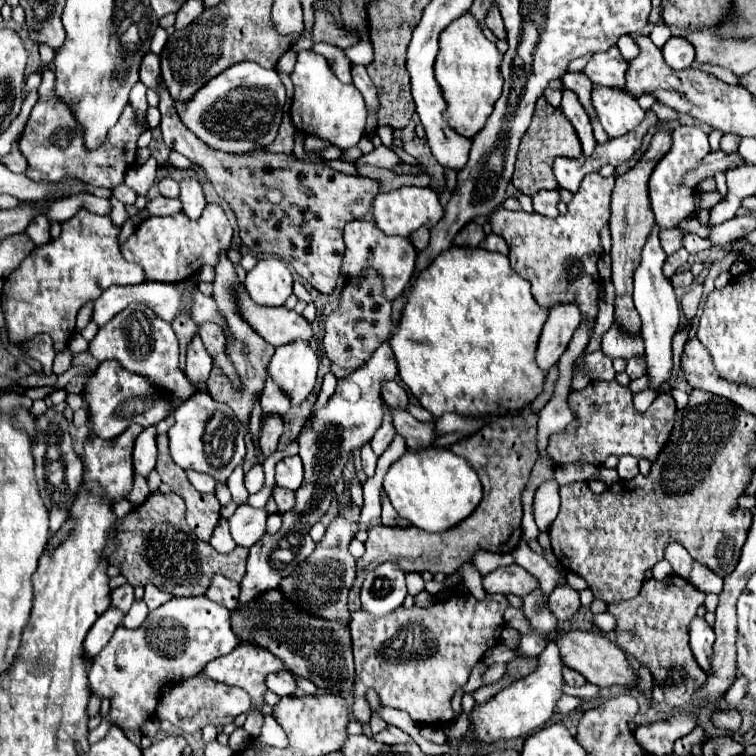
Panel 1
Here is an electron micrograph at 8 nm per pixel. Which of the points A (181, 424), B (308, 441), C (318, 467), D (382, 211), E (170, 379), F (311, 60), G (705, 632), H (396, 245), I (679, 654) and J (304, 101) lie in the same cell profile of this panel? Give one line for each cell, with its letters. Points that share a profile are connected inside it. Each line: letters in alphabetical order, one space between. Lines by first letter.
A
B C
D
E
F J
G
H
I

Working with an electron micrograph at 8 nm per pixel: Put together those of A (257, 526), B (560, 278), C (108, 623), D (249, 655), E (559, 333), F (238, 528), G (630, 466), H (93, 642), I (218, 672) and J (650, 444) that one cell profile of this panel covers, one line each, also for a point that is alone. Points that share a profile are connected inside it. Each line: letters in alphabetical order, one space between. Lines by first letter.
A F
B
C H
D I
E
G
J

